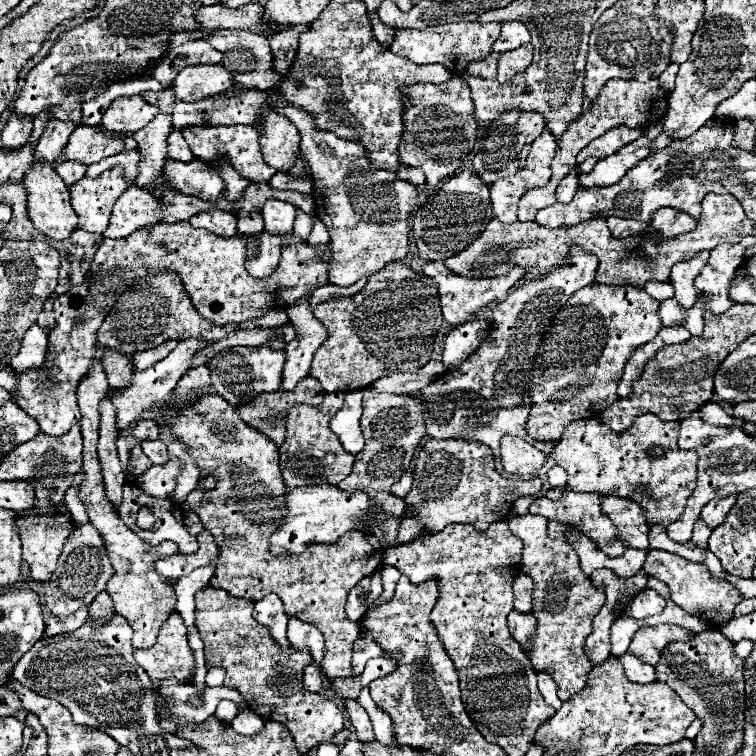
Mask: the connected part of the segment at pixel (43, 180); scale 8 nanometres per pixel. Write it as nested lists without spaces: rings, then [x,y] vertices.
[[[35,160],[27,174],[23,176],[23,184],[27,190],[27,212],[33,226],[53,240],[65,240],[77,226],[77,214],[69,204],[69,190],[65,182],[57,176],[55,168],[47,162]]]

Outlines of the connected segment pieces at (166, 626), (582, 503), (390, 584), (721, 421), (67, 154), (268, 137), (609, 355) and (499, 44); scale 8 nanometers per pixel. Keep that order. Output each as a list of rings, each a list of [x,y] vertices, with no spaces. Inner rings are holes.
[[[171,612],[169,618],[163,622],[155,646],[145,648],[145,650],[135,650],[135,660],[149,674],[153,684],[169,680],[169,678],[173,678],[173,680],[177,680],[181,684],[187,684],[187,682],[193,680],[193,676],[195,676],[195,656],[193,656],[193,652],[189,648],[187,626],[185,626],[179,612]]]
[[[565,486],[563,494],[555,500],[547,498],[547,496],[541,496],[537,498],[531,506],[529,506],[529,514],[535,514],[535,516],[545,516],[547,520],[555,520],[555,522],[561,522],[561,524],[567,524],[567,526],[573,526],[577,530],[581,530],[583,534],[587,534],[601,552],[605,552],[607,556],[611,558],[617,558],[621,556],[627,546],[623,544],[623,540],[617,536],[617,526],[609,520],[607,514],[603,514],[601,510],[601,496],[597,492],[573,492],[571,488]]]
[[[385,566],[380,573],[383,583],[383,596],[379,596],[379,600],[389,600],[389,596],[393,596],[393,588],[395,588],[401,572],[395,566]]]
[[[707,402],[707,404],[701,408],[701,414],[703,414],[705,420],[709,420],[709,422],[713,422],[713,424],[717,424],[717,426],[741,427],[743,425],[742,419],[729,416],[729,414],[727,414],[719,404],[715,404],[715,402]]]
[[[81,124],[71,134],[71,138],[63,150],[63,158],[89,166],[89,164],[101,162],[103,158],[113,156],[117,152],[121,152],[121,140],[109,140],[107,136],[99,136],[99,132],[93,126]]]
[[[269,112],[265,116],[265,132],[259,134],[261,152],[269,166],[275,170],[289,168],[289,160],[293,160],[293,152],[299,148],[299,132],[291,120],[281,116],[279,112]]]
[[[591,284],[577,290],[567,304],[555,314],[551,326],[547,328],[545,340],[537,350],[533,382],[531,382],[531,414],[527,420],[527,430],[533,440],[553,440],[557,442],[563,434],[563,428],[571,420],[579,418],[597,418],[609,404],[617,402],[617,382],[623,376],[629,356],[661,330],[659,318],[661,302],[647,296],[637,288],[609,288],[603,284]]]
[[[505,22],[501,28],[499,38],[493,42],[493,52],[507,52],[531,40],[529,30],[521,22]]]

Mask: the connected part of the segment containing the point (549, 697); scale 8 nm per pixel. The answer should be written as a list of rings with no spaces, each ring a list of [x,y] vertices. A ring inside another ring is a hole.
[[[543,672],[537,674],[537,678],[539,678],[539,692],[543,694],[545,702],[547,702],[551,708],[559,710],[563,702],[561,702],[559,696],[557,696],[557,684],[553,682],[553,678],[551,678],[551,676],[545,676]]]

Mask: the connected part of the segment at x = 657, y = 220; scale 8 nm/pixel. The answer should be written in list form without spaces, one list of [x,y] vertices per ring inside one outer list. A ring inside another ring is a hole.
[[[659,208],[659,210],[653,214],[651,226],[653,226],[659,234],[673,238],[673,236],[677,236],[677,234],[683,234],[683,232],[693,230],[693,228],[697,226],[697,222],[695,222],[689,214],[677,210],[677,208]]]

